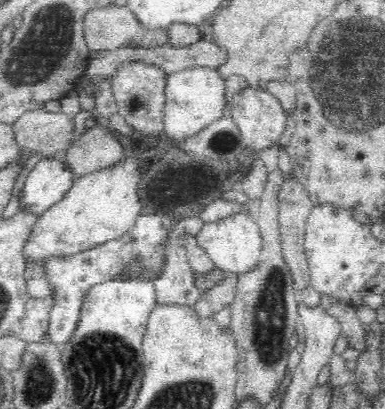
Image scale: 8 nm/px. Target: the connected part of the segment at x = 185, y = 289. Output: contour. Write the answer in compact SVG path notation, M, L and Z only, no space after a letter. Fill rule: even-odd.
M181 243L166 248L166 265L155 281L154 289L159 306L191 307L200 297L193 287L193 270Z

